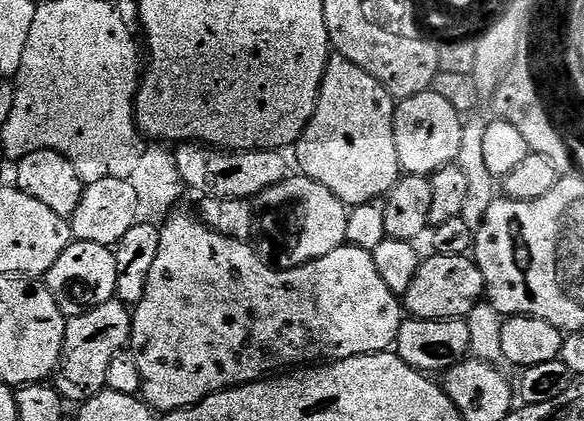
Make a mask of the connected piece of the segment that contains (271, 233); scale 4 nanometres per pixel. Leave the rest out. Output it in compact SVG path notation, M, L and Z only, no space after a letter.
M301 175L287 176L286 180L268 187L252 201L256 237L257 240L262 240L261 252L279 269L295 269L301 265L307 265L328 255L328 251L336 251L340 246L347 244L347 212L348 206L339 197L332 195L332 191L328 191L328 187L316 183L310 177Z

